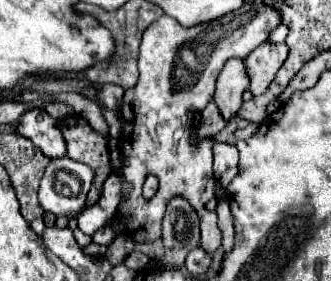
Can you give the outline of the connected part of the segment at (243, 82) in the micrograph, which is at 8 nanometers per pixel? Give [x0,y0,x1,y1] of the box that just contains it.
[213,58,249,122]

